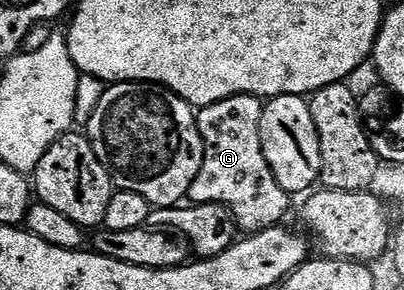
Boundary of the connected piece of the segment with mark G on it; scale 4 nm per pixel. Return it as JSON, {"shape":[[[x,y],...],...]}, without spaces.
{"shape":[[[234,95],[197,111],[203,138],[203,164],[197,181],[191,186],[190,202],[220,203],[222,207],[228,207],[236,228],[243,233],[280,226],[293,203],[292,196],[277,185],[277,177],[273,177],[273,169],[269,169],[269,161],[265,161],[261,149],[264,106],[264,100],[255,95]]]}

